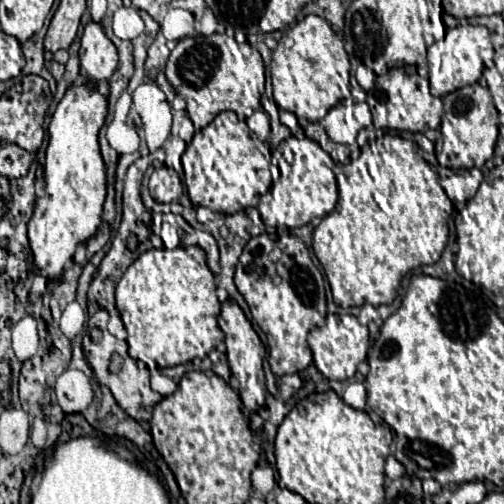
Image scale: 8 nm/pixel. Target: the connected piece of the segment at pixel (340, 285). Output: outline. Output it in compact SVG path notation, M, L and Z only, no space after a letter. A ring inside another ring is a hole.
M385 134L371 144L370 149L362 152L358 160L336 168L338 204L322 218L312 237L311 249L324 268L334 302L342 308L390 304L404 274L422 264L434 264L440 258L448 240L448 220L454 210L440 186L438 174L418 154L418 146L412 140Z

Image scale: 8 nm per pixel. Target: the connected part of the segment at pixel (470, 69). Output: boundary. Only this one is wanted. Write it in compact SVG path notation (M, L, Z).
M460 24L456 28L447 29L444 40L434 42L427 50L431 94L443 97L458 88L478 82L482 76L482 70L490 68L492 56L494 56L494 48L492 48L490 32L486 26Z

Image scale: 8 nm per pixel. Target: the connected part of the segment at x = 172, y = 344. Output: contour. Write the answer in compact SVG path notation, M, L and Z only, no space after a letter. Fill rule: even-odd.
M178 246L174 250L148 250L124 272L116 286L116 308L128 330L128 354L134 360L142 360L148 366L178 366L194 358L204 358L218 342L224 340L224 332L218 326L222 304L216 296L214 274L206 264L206 252L200 246Z

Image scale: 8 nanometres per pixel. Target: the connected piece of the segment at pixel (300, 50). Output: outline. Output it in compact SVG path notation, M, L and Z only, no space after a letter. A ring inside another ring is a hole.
M308 14L280 38L272 52L270 74L274 102L302 120L322 120L334 104L351 96L349 54L330 24L316 14Z

